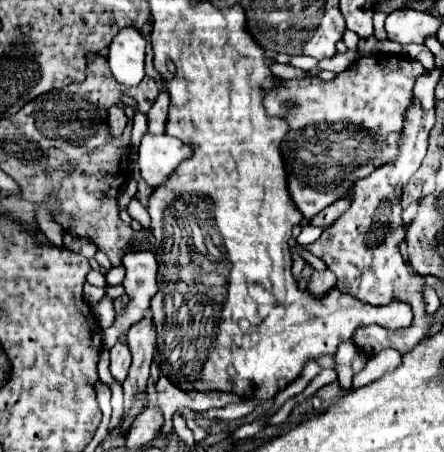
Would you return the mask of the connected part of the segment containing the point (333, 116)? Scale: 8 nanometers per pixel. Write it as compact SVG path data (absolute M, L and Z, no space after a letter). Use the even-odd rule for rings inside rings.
M373 54L373 56L363 56L363 58L359 58L357 62L353 62L343 74L337 74L337 76L335 76L333 80L329 80L329 82L323 82L323 80L319 80L317 76L309 76L309 78L301 78L301 80L281 80L279 86L277 86L277 90L265 94L265 108L267 108L267 114L269 114L269 116L281 116L281 118L287 118L287 120L289 120L289 126L291 126L291 132L299 134L299 138L305 136L305 134L301 134L305 128L311 128L311 126L323 126L323 124L335 124L335 122L351 122L351 124L357 124L357 126L361 126L361 128L373 132L375 146L377 146L375 168L379 168L379 166L385 164L387 160L397 158L397 152L399 152L397 142L399 142L399 138L401 138L401 130L403 130L403 122L405 122L405 112L409 110L409 104L413 104L413 84L417 82L417 76L421 76L421 74L425 74L425 72L427 72L427 70L423 68L421 62L417 62L417 60L407 60L405 56L399 56L399 54ZM285 100L293 100L293 102L299 106L295 114L289 114L289 112L283 108L283 102L285 102Z

